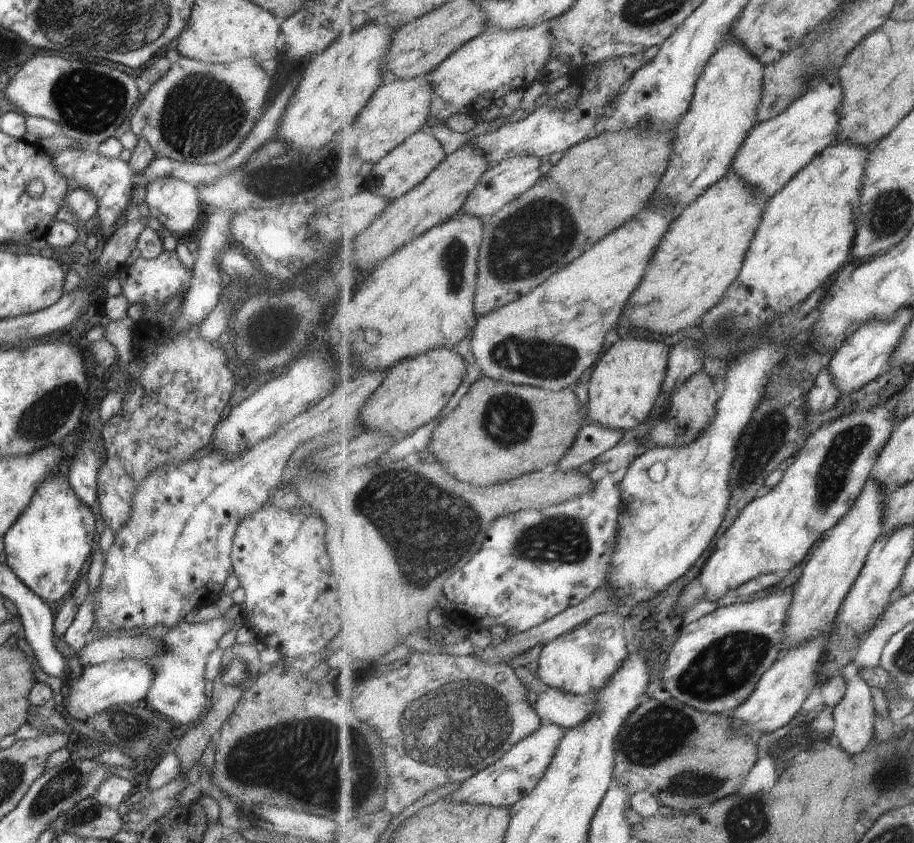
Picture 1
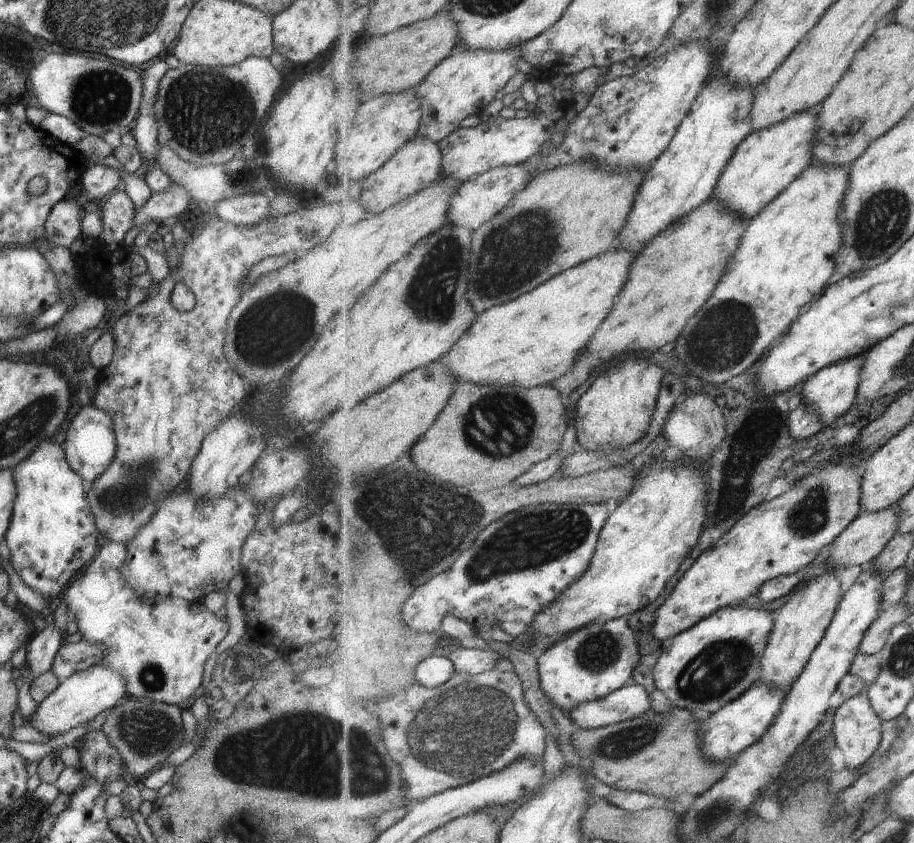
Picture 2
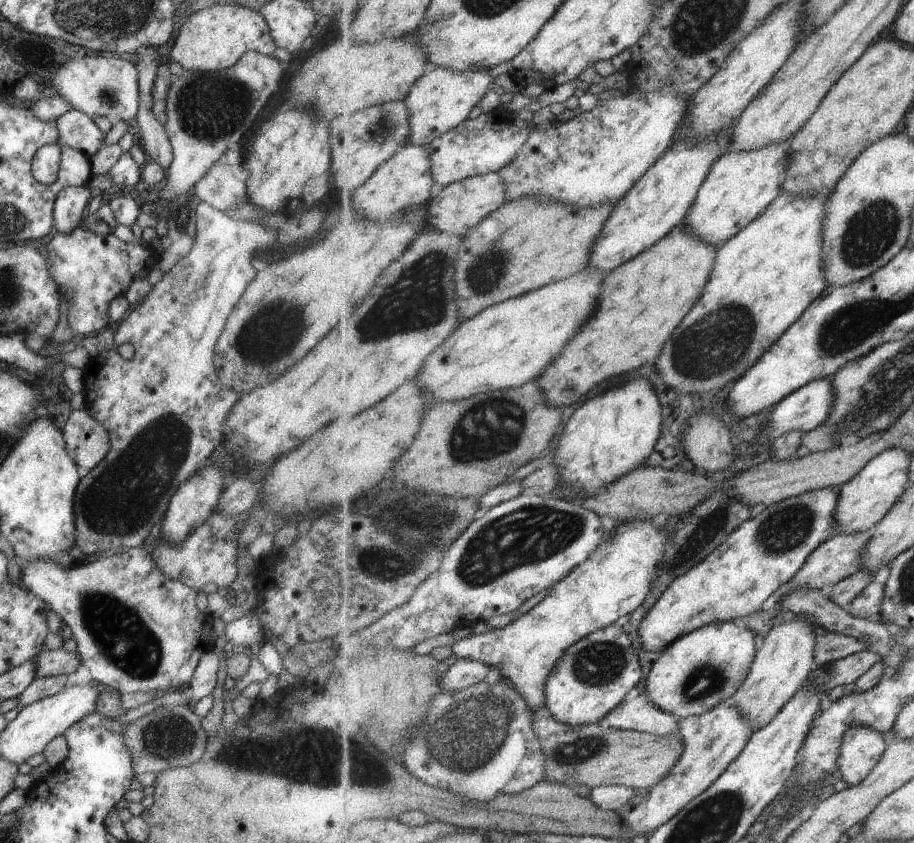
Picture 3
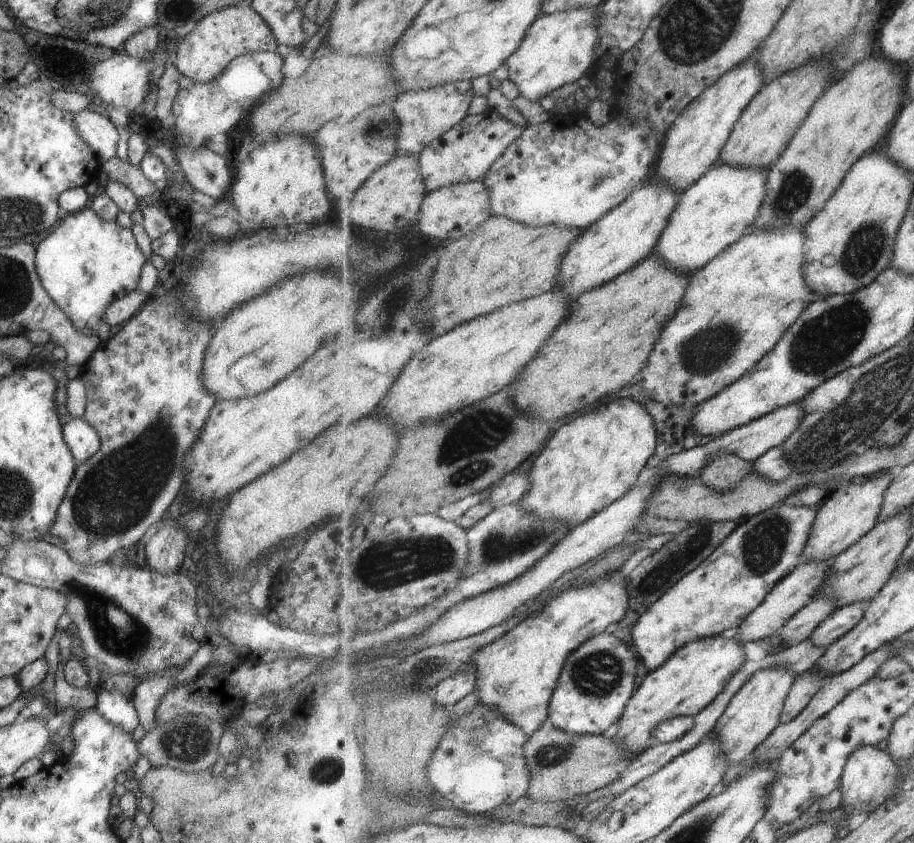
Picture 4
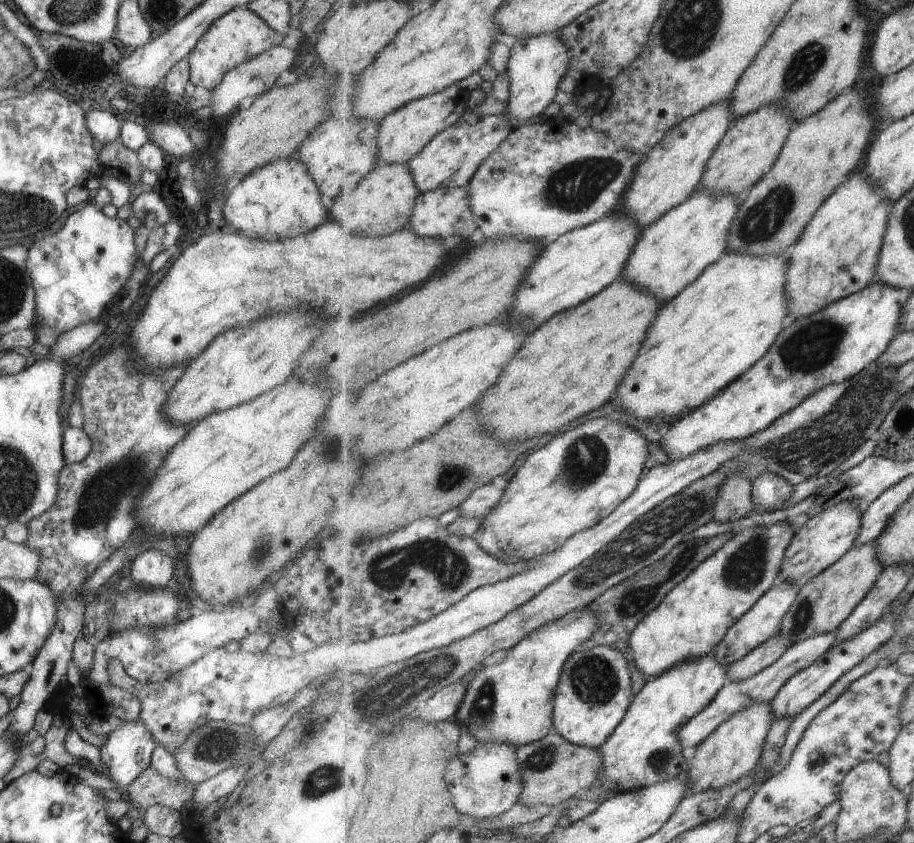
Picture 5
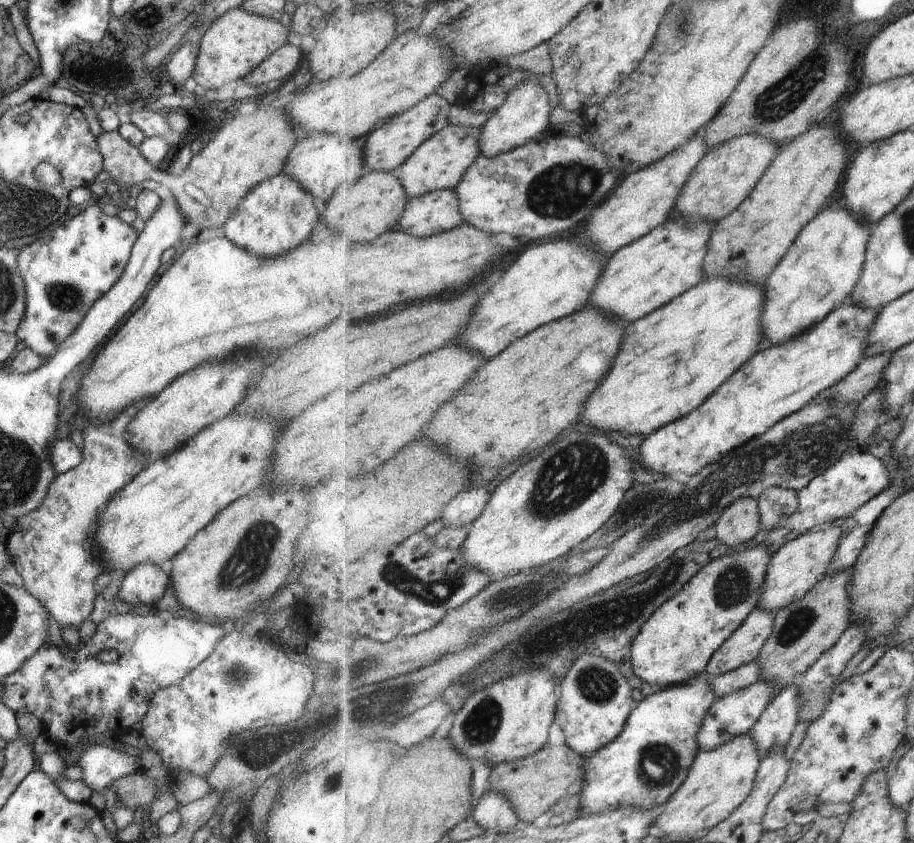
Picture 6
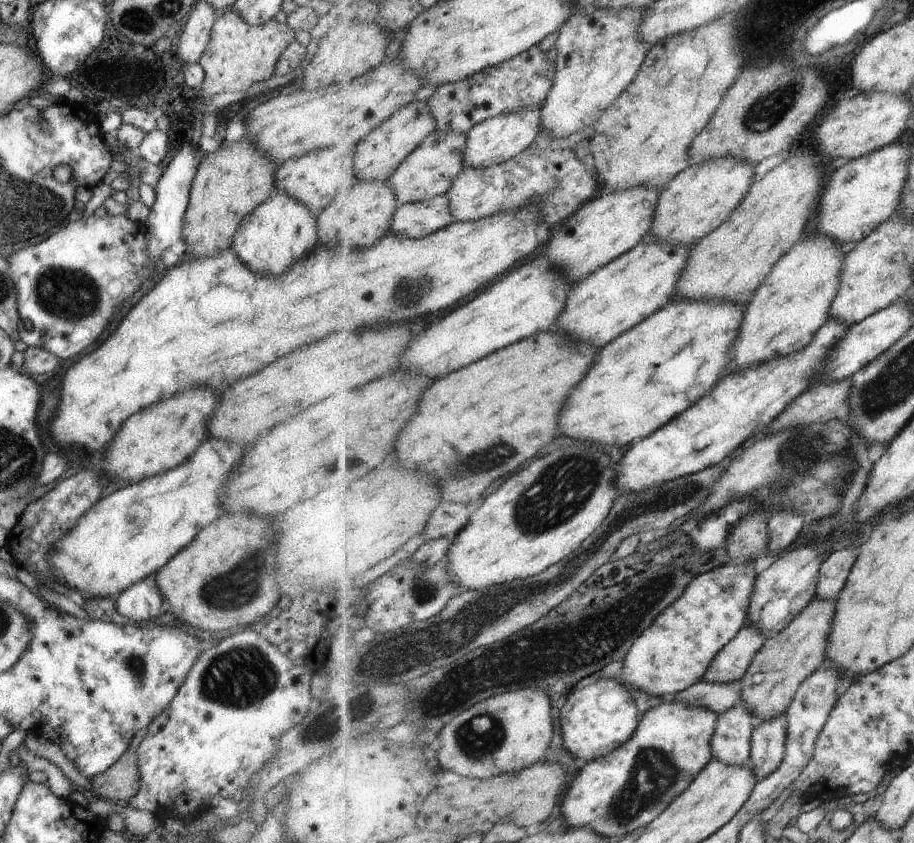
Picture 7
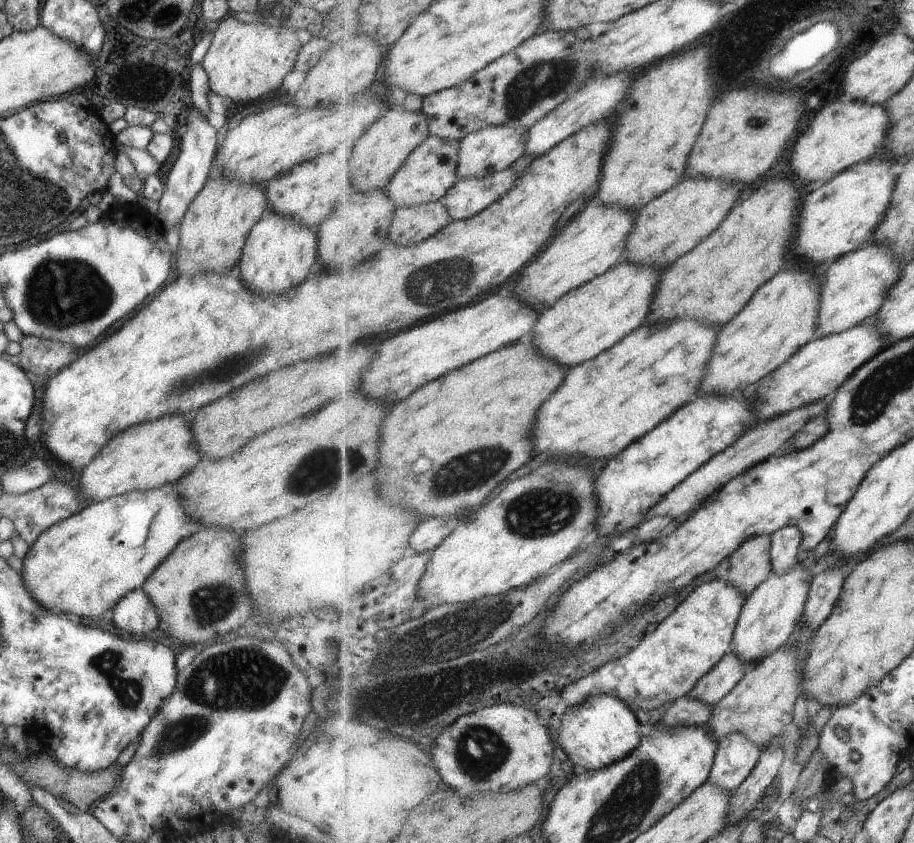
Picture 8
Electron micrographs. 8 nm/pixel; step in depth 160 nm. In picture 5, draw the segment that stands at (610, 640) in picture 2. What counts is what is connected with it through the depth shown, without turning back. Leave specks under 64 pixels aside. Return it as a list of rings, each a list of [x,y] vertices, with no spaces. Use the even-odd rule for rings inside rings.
[[[589,644],[576,650],[565,663],[562,678],[558,684],[558,694],[554,698],[554,726],[555,730],[566,737],[573,744],[582,747],[598,749],[614,734],[615,729],[626,718],[631,703],[634,702],[633,690],[631,690],[630,663],[620,650],[615,650],[609,645],[593,646]]]

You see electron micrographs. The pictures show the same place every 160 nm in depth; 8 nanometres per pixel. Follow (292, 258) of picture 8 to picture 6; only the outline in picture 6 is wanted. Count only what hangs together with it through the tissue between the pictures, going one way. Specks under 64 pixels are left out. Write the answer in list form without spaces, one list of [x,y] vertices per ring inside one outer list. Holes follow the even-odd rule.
[[[279,172],[247,190],[222,225],[224,238],[256,256],[279,256],[297,248],[313,228],[317,228],[321,209],[318,201],[303,186]]]

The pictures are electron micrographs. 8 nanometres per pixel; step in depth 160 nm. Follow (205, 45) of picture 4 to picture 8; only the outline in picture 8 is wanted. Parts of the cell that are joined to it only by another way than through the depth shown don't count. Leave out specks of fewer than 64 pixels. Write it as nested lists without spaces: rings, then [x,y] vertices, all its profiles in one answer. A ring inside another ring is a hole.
[[[228,14],[219,21],[212,33],[210,45],[200,62],[208,78],[208,88],[231,102],[247,107],[257,100],[273,95],[281,84],[283,76],[292,70],[298,50],[317,31],[293,30],[280,25],[271,26],[239,22]]]

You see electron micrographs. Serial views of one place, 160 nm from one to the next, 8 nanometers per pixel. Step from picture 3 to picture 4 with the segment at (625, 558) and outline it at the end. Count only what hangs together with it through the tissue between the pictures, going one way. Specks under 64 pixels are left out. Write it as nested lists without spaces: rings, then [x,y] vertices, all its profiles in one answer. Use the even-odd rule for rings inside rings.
[[[619,571],[609,579],[571,587],[502,639],[480,649],[472,663],[476,673],[477,705],[499,711],[508,723],[522,728],[528,738],[534,735],[550,718],[550,702],[567,659],[583,643],[625,618],[629,596],[626,578],[621,578]]]

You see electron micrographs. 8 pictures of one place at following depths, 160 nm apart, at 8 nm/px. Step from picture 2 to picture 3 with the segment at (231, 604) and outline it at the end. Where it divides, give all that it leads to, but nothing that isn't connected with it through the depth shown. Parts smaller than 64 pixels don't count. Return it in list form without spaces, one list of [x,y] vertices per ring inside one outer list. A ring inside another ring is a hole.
[[[209,649],[199,657],[193,674],[191,674],[188,686],[190,700],[187,706],[191,707],[194,701],[212,693],[217,684],[217,672],[219,672],[219,656],[215,654],[215,650]]]

